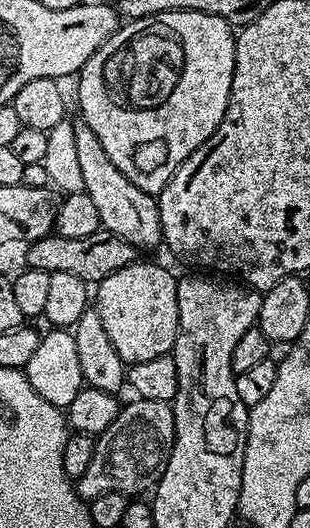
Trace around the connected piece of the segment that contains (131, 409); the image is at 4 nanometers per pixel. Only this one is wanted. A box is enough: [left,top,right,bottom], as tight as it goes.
[75,397,176,500]

